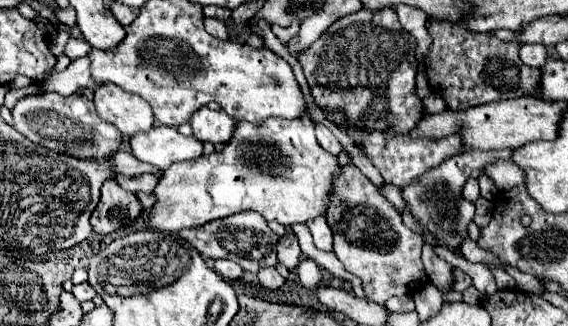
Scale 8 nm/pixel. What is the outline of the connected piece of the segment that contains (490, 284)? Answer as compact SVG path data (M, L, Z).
M434 247L434 250L440 258L446 260L454 268L457 266L468 274L472 279L474 287L483 296L490 296L498 290L495 278L484 264L472 263L462 256L451 253L446 248Z

